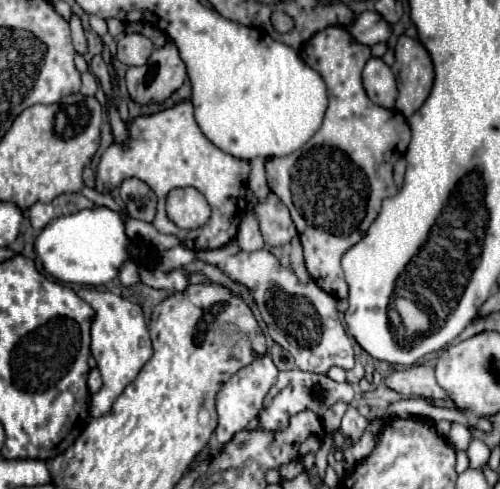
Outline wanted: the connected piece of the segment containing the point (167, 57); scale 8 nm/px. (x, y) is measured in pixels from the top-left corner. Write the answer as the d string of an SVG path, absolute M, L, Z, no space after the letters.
M168 43L164 49L154 49L148 63L142 67L128 67L126 87L130 99L138 105L164 103L186 79L186 67L178 55L178 49Z

